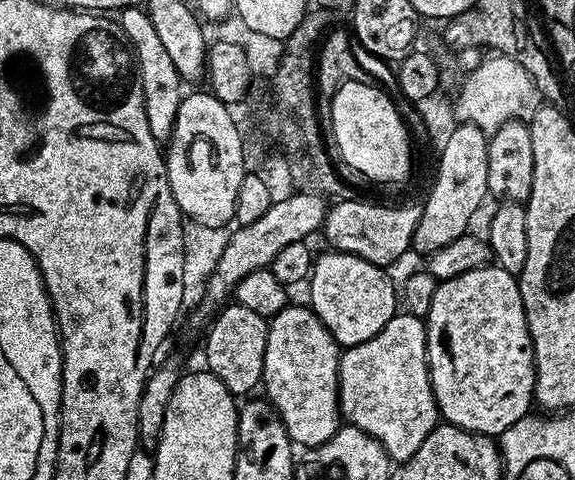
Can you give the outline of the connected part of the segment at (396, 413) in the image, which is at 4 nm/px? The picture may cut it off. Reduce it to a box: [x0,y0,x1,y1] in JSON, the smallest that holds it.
[339,312,440,463]

